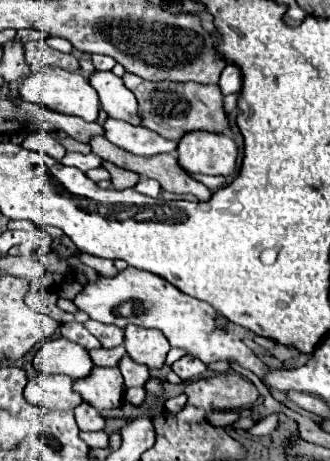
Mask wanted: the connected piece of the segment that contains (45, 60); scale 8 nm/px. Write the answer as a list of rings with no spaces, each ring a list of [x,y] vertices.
[[[23,42],[23,56],[25,62],[31,66],[31,70],[43,68],[43,66],[59,66],[65,70],[77,70],[77,58],[73,54],[63,54],[59,50],[49,48],[45,42]]]

